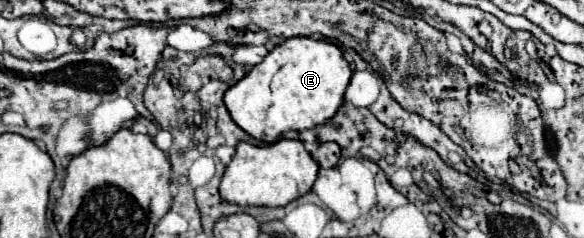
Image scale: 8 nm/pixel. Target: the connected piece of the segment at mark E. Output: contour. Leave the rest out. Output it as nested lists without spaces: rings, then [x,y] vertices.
[[[292,37],[276,45],[260,65],[230,87],[224,103],[238,127],[256,141],[274,143],[286,131],[304,131],[324,125],[342,105],[352,69],[338,45],[310,37]]]

